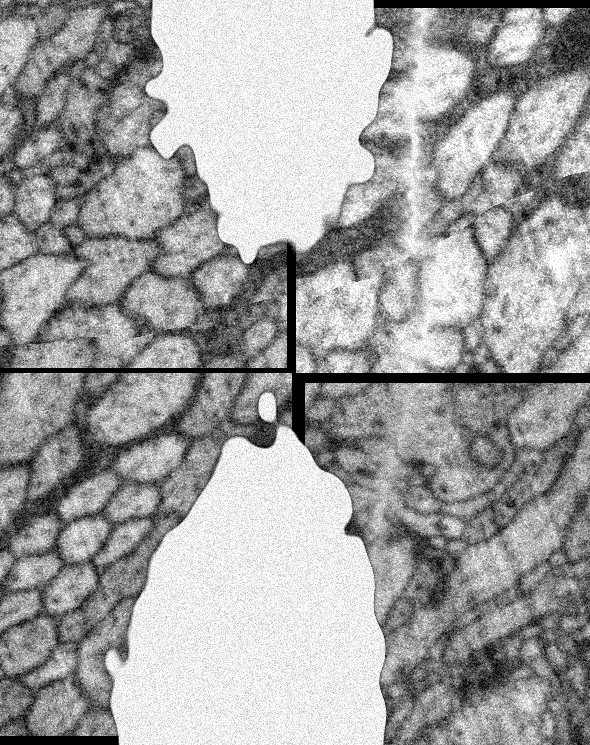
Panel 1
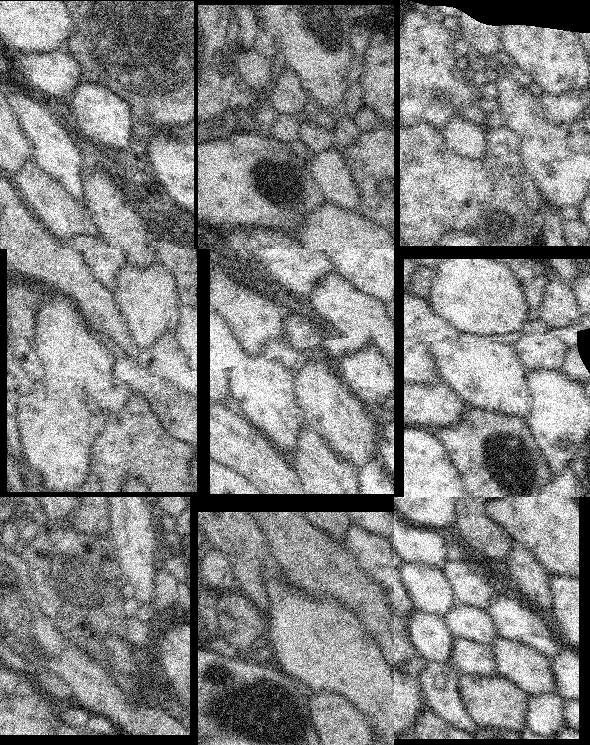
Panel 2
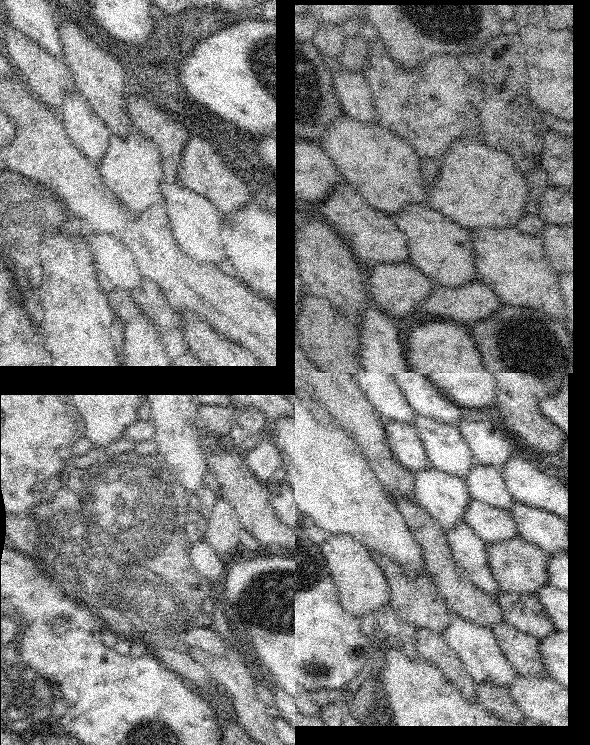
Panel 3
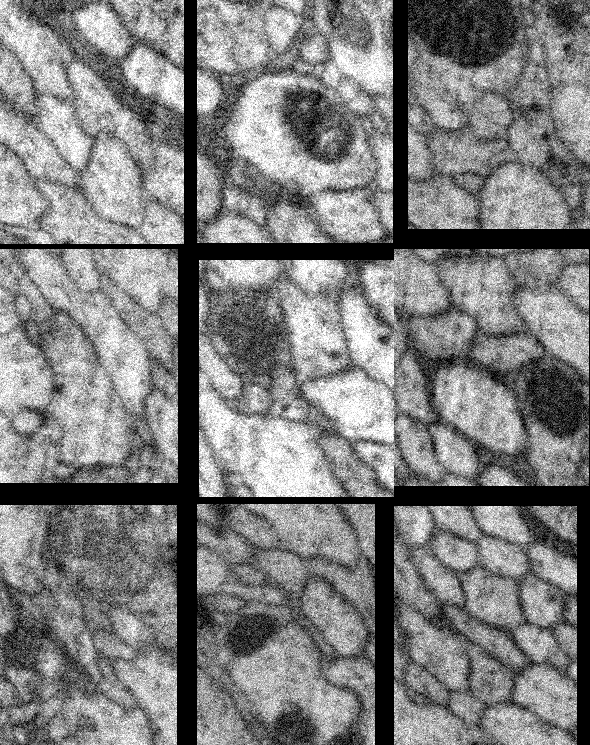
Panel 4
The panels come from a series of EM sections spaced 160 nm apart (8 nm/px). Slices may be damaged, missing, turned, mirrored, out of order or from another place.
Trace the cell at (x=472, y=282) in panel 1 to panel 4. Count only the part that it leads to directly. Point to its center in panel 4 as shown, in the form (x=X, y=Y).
(x=111, y=180)

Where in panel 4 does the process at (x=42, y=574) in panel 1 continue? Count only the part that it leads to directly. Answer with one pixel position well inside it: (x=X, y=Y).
(x=449, y=513)

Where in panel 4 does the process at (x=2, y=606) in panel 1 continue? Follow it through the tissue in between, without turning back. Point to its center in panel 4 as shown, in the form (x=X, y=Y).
(x=454, y=552)

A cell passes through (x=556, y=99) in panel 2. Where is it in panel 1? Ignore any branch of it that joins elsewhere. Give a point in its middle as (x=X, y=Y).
(x=49, y=20)

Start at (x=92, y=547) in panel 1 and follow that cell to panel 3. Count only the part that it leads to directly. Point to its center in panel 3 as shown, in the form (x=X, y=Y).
(x=445, y=448)

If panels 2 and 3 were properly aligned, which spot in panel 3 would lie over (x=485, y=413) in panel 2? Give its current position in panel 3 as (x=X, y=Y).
(x=503, y=296)

